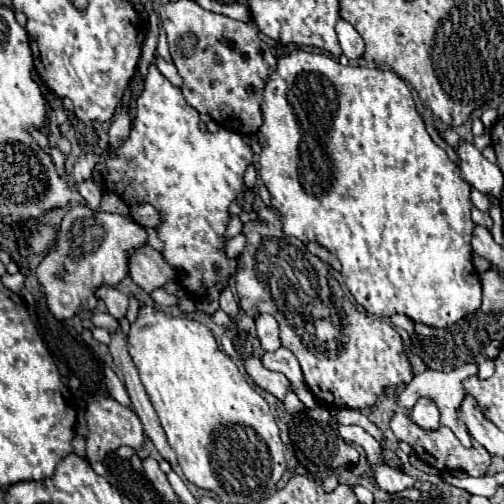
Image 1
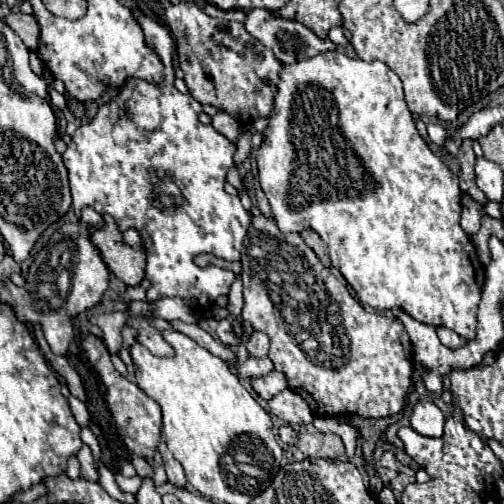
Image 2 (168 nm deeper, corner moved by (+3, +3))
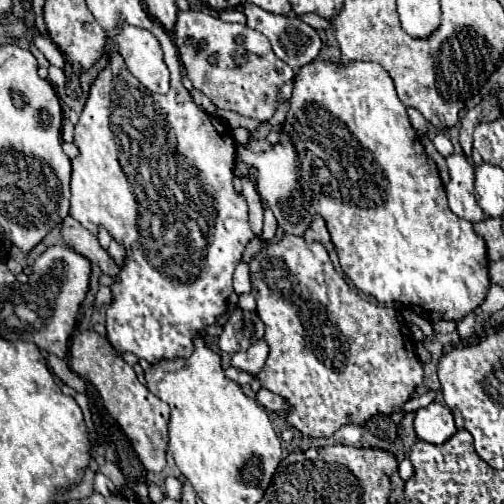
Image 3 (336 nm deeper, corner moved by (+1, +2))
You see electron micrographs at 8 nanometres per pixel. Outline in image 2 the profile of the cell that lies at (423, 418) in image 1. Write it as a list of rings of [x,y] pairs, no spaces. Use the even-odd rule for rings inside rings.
[[[420,400],[410,416],[410,426],[418,434],[432,438],[440,438],[444,434],[444,422],[446,422],[444,412],[434,402],[428,400]]]

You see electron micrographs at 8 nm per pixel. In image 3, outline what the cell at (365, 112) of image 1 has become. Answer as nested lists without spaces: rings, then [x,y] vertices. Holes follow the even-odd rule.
[[[322,59],[322,61],[312,61],[308,65],[304,65],[302,69],[296,71],[294,77],[294,91],[292,97],[288,101],[288,113],[286,113],[286,121],[282,123],[282,131],[280,131],[280,141],[276,145],[272,145],[270,151],[264,153],[252,153],[246,147],[238,147],[238,159],[242,159],[244,163],[248,163],[250,167],[256,169],[256,187],[262,199],[266,199],[268,207],[274,211],[278,225],[290,233],[290,235],[302,235],[306,231],[306,227],[310,225],[314,215],[320,215],[326,221],[326,227],[330,231],[330,239],[336,247],[338,259],[340,259],[340,267],[344,269],[344,273],[348,275],[348,279],[366,295],[374,297],[378,303],[384,305],[392,305],[392,303],[400,303],[404,307],[408,307],[410,311],[418,313],[424,319],[432,319],[432,323],[444,319],[444,321],[462,321],[468,313],[472,313],[476,307],[482,305],[482,301],[486,299],[486,293],[490,289],[490,277],[488,277],[488,257],[486,257],[486,245],[484,241],[474,233],[474,227],[470,221],[466,219],[458,219],[450,207],[448,207],[448,199],[446,199],[446,191],[438,173],[438,167],[434,163],[434,159],[430,159],[414,131],[414,127],[410,125],[408,113],[404,103],[398,99],[398,93],[394,89],[394,83],[388,75],[388,71],[378,65],[378,63],[364,63],[364,61],[330,61],[330,59]]]

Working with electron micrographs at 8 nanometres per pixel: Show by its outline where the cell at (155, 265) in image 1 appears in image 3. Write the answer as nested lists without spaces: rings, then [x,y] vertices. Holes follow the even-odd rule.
[[[70,215],[64,219],[64,225],[62,225],[62,237],[64,241],[76,249],[80,255],[84,255],[88,261],[100,265],[102,273],[110,275],[110,277],[116,277],[120,273],[120,265],[110,257],[108,249],[104,249],[100,243],[98,243],[98,237],[90,231],[86,231],[78,221],[74,221]]]

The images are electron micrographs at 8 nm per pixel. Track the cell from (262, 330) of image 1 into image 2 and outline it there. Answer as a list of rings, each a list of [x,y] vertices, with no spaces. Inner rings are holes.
[[[254,332],[252,338],[246,344],[246,350],[248,350],[250,358],[262,358],[262,356],[266,356],[268,348],[270,348],[270,338],[264,332]]]

